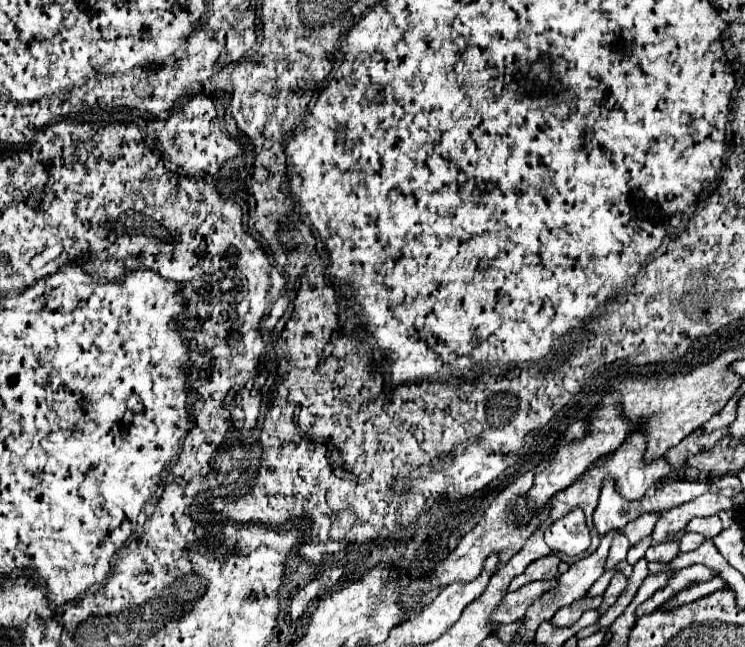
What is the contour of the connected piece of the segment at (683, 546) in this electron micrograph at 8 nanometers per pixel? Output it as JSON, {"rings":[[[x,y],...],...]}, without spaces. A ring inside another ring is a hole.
{"rings":[[[687,532],[681,540],[679,540],[679,550],[681,552],[689,552],[689,550],[695,550],[697,546],[701,546],[707,538],[703,534],[695,534],[695,532]]]}

